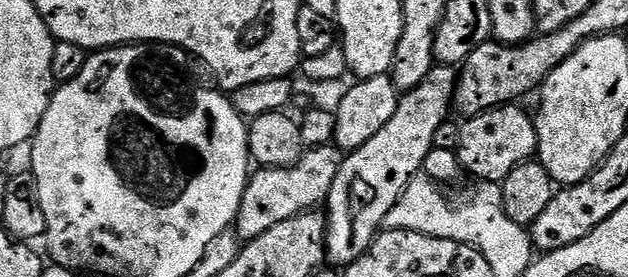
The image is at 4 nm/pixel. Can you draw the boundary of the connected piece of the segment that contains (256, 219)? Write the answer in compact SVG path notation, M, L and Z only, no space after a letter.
M335 145L327 147L309 147L303 157L293 167L260 167L251 172L246 189L242 193L242 205L236 214L234 231L241 240L251 241L262 237L268 229L274 229L282 221L290 221L305 211L316 211L327 204L330 189L334 189L334 177L338 177L338 169L342 169L345 152Z

